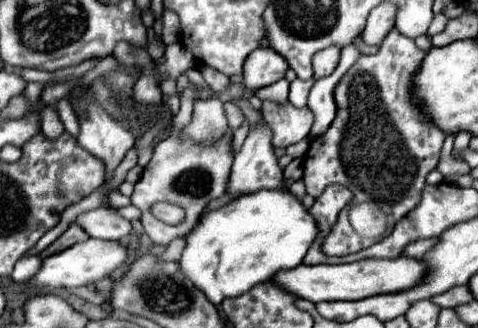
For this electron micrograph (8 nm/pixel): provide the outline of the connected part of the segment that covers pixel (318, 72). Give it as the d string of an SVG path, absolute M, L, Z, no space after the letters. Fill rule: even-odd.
M328 46L324 50L320 50L312 64L314 64L314 78L324 78L324 76L330 76L334 72L334 68L338 66L338 60L340 60L340 46Z

